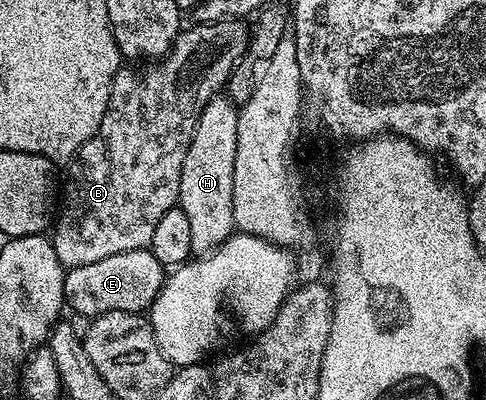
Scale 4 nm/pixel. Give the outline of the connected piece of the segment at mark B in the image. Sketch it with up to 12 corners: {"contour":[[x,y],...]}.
{"contour":[[194,23],[122,66],[51,228],[62,268],[149,248],[249,48]]}

